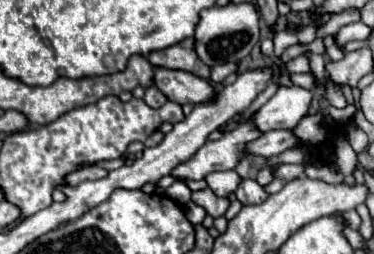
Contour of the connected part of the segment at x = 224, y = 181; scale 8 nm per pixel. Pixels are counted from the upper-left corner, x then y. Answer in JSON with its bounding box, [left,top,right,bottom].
[206,170,242,198]

